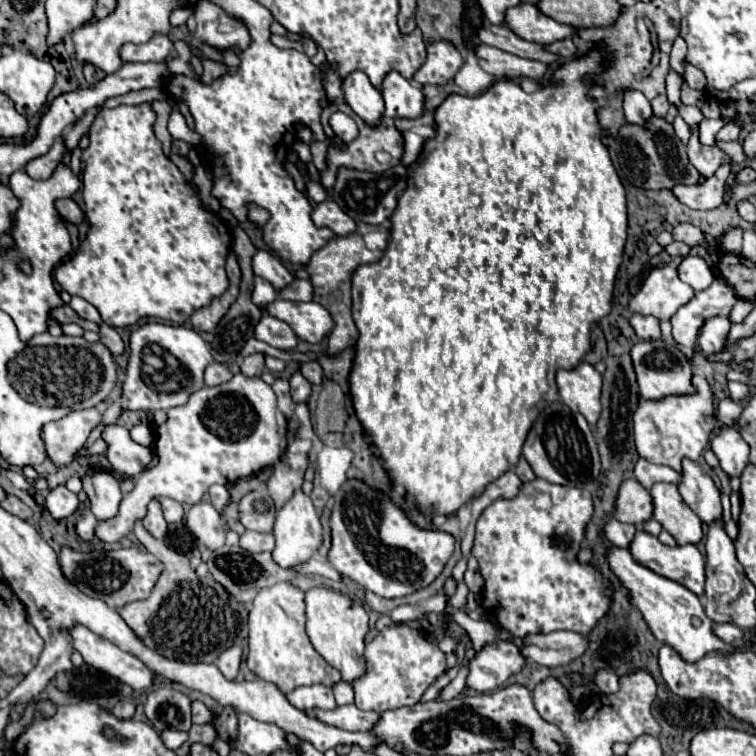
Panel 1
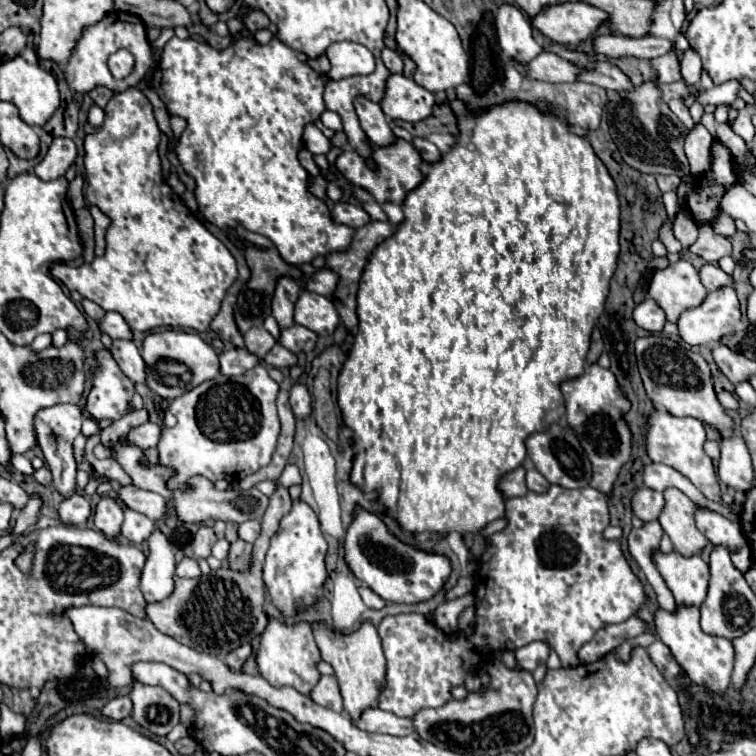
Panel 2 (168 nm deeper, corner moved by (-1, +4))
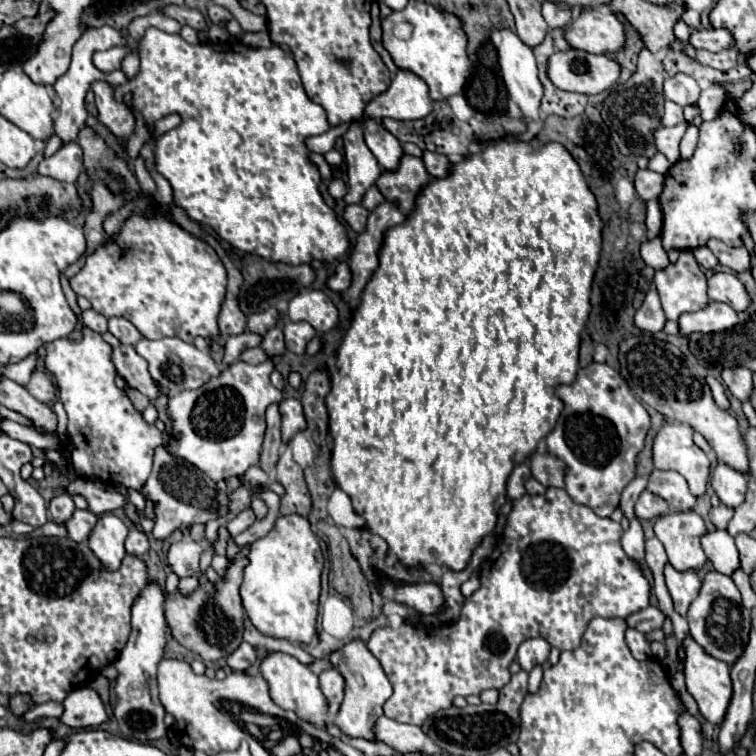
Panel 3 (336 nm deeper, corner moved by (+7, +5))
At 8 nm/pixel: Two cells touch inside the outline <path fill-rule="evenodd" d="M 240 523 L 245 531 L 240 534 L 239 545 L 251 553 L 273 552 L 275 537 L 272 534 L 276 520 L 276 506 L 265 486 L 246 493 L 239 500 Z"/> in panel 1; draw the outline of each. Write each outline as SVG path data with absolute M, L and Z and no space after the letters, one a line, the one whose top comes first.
M265 486L246 493L239 500L240 523L245 530L272 533L276 520L276 506Z
M245 530L240 534L238 543L241 548L251 553L273 552L275 537L272 533L259 533L259 531Z

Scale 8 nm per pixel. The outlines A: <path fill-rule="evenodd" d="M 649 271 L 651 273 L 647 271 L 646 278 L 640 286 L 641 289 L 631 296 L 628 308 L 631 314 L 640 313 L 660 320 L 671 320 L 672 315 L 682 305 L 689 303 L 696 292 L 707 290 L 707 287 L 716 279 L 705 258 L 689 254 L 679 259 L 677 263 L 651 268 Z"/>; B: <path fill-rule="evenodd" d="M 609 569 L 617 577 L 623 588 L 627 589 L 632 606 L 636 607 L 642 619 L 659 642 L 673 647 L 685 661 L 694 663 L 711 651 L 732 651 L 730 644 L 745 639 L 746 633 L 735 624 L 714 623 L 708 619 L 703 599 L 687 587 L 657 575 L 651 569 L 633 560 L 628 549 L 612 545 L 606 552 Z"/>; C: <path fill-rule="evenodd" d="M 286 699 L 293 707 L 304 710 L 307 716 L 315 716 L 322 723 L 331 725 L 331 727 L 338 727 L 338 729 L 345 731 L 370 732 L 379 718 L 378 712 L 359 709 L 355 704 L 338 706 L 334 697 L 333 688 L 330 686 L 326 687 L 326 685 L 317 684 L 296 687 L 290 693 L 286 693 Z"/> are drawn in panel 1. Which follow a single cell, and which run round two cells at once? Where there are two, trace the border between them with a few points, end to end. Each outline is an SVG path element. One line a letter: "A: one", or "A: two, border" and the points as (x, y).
A: two, border (677, 263), (675, 266), (677, 275), (695, 292)
B: two, border (714, 623), (711, 630), (729, 644)
C: two, border (337, 706), (333, 709), (309, 708), (305, 711)

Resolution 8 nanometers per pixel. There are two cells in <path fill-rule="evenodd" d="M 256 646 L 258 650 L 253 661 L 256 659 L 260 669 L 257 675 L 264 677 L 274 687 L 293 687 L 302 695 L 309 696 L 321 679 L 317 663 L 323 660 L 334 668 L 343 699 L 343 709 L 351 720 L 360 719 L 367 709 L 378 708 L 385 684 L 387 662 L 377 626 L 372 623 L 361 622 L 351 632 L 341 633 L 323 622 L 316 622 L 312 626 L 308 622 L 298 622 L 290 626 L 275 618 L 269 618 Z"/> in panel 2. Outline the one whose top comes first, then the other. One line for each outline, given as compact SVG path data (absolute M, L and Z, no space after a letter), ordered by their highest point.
M269 618L256 646L258 650L253 661L256 659L260 669L257 675L264 677L274 687L293 687L302 695L309 696L321 679L317 666L321 660L321 653L315 643L313 628L308 622L298 622L290 626L275 618Z
M368 621L361 622L349 633L337 632L323 622L314 623L312 628L321 660L330 663L334 668L345 714L348 714L351 720L357 721L367 709L378 708L380 694L385 684L387 662L377 626Z

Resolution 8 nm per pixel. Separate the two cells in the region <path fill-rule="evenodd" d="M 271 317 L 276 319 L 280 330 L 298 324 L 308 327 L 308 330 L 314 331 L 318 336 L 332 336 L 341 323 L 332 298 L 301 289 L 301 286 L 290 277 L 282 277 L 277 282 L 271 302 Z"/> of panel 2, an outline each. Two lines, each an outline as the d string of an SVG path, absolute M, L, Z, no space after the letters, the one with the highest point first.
M290 277L278 280L271 302L271 317L276 319L280 330L295 325L294 308L301 290L301 286Z
M302 289L294 308L295 324L308 327L318 336L332 336L341 323L332 298Z

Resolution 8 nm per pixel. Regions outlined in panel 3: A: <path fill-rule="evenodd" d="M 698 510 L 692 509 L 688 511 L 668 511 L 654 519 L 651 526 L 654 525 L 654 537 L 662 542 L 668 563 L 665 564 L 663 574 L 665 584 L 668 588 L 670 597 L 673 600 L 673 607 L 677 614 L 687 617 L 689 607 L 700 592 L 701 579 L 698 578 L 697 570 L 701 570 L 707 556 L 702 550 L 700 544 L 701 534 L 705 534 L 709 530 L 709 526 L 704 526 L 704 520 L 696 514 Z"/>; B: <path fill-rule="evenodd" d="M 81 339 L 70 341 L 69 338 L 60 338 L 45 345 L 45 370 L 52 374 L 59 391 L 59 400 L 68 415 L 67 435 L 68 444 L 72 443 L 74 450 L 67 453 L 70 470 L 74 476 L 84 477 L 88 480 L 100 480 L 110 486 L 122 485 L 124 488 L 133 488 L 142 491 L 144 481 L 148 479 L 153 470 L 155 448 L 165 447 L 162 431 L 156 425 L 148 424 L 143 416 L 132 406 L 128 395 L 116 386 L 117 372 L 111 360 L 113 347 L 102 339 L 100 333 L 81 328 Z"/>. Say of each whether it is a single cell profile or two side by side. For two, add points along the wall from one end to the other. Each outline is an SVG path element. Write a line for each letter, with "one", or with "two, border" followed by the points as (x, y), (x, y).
A: two, border (668, 563), (671, 563), (679, 570), (690, 568), (696, 571)
B: one

